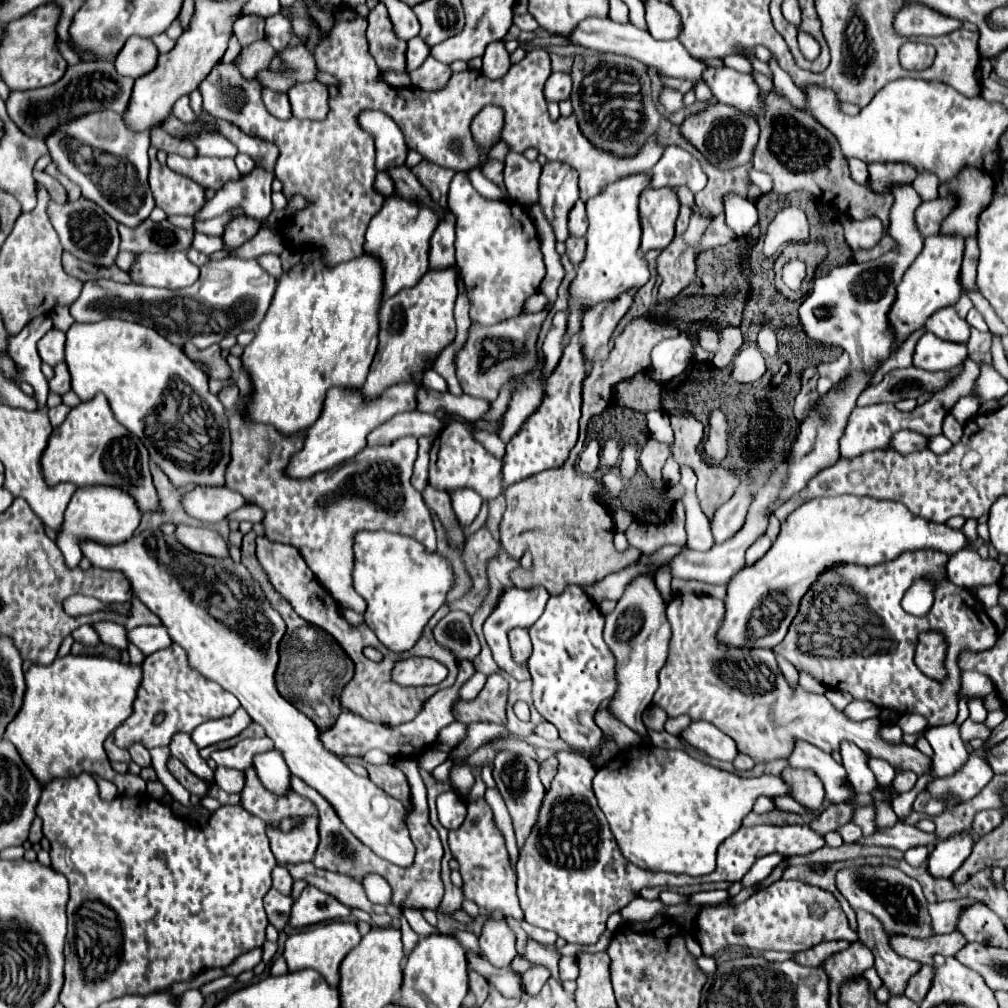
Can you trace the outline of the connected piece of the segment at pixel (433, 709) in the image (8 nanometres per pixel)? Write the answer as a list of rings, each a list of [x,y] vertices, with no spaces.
[[[462,660],[458,664],[458,680],[454,682],[452,688],[446,688],[446,690],[440,690],[436,692],[426,704],[424,708],[420,710],[420,714],[412,720],[412,722],[406,722],[406,724],[400,724],[400,726],[384,726],[384,724],[374,724],[374,722],[368,722],[364,720],[362,716],[356,716],[348,710],[344,710],[340,714],[340,718],[324,732],[320,732],[320,742],[324,744],[324,748],[330,748],[336,756],[344,756],[344,754],[350,754],[350,756],[364,756],[368,750],[372,748],[378,748],[386,754],[390,754],[392,758],[400,758],[400,756],[418,756],[418,746],[430,746],[436,742],[438,734],[442,728],[446,728],[448,724],[454,722],[454,704],[460,700],[460,688],[474,676],[476,668],[472,662],[468,660]]]

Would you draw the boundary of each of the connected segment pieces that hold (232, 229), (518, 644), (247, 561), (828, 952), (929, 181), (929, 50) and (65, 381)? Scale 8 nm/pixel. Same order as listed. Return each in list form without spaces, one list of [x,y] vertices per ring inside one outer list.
[[[240,216],[240,218],[234,218],[226,232],[224,232],[224,248],[216,254],[212,254],[210,258],[212,260],[222,260],[222,258],[228,258],[228,250],[230,248],[238,248],[242,246],[244,242],[248,242],[250,238],[256,236],[256,232],[260,230],[260,224],[256,220],[252,220],[250,216]]]
[[[512,628],[512,632],[508,632],[508,640],[510,640],[510,650],[516,662],[526,662],[528,654],[532,652],[532,644],[530,644],[530,636],[526,628]]]
[[[248,532],[248,534],[244,536],[244,542],[242,542],[242,564],[244,564],[244,566],[250,570],[250,574],[260,582],[260,586],[262,586],[264,594],[268,596],[268,600],[272,602],[272,606],[278,608],[278,606],[284,602],[284,598],[274,590],[274,586],[270,584],[266,572],[262,570],[258,558],[256,558],[256,532]]]
[[[834,940],[834,942],[822,942],[822,944],[816,944],[814,948],[810,950],[804,950],[804,952],[798,952],[796,954],[796,962],[798,964],[806,964],[806,966],[814,966],[814,968],[820,968],[824,964],[824,960],[836,952],[842,952],[850,946],[850,942],[846,940]]]
[[[920,172],[914,180],[916,192],[922,196],[922,200],[934,200],[938,198],[938,180],[932,176],[932,172]]]
[[[906,42],[900,48],[900,64],[906,70],[924,70],[934,60],[934,48],[920,42]]]
[[[60,362],[56,368],[54,368],[56,376],[48,382],[50,384],[50,390],[52,392],[58,392],[60,396],[66,394],[70,390],[70,376],[68,376],[68,366],[64,362]]]

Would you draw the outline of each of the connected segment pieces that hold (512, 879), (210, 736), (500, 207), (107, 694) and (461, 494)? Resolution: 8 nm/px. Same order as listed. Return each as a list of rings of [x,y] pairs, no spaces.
[[[484,798],[472,800],[468,804],[468,816],[458,830],[452,830],[448,836],[452,856],[460,862],[460,874],[464,880],[464,898],[474,900],[480,912],[502,912],[522,920],[522,910],[516,896],[516,872],[512,870],[506,842],[492,818],[492,808]]]
[[[238,708],[238,712],[234,712],[232,716],[224,716],[224,718],[200,724],[190,736],[198,748],[206,748],[216,742],[230,740],[230,738],[238,736],[242,730],[246,730],[250,726],[250,722],[252,720],[244,712],[244,708]]]
[[[466,170],[456,172],[450,184],[448,208],[456,216],[456,264],[470,300],[470,320],[492,326],[522,314],[524,302],[540,290],[546,274],[540,240],[526,208],[508,200],[486,200],[470,184]]]
[[[68,654],[56,658],[50,666],[34,664],[26,672],[22,710],[8,724],[6,738],[18,748],[24,764],[42,784],[88,772],[116,784],[120,796],[144,794],[146,782],[140,776],[114,772],[102,746],[104,740],[132,716],[140,680],[142,664],[122,664],[106,656]]]
[[[458,488],[448,494],[452,500],[452,510],[458,516],[458,522],[462,526],[468,526],[478,516],[480,506],[482,506],[482,498],[470,488]]]

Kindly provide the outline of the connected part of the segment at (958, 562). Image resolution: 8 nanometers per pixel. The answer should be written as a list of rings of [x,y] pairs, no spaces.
[[[964,548],[952,554],[944,568],[946,568],[946,580],[950,580],[952,584],[960,588],[968,588],[968,590],[980,584],[998,582],[1000,572],[1002,572],[1002,566],[996,560],[992,558],[982,560],[978,552],[972,548]]]

